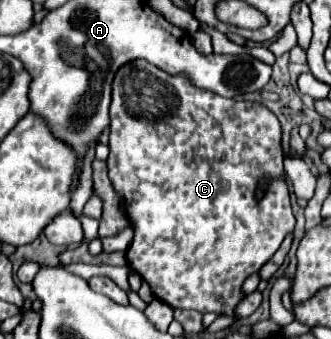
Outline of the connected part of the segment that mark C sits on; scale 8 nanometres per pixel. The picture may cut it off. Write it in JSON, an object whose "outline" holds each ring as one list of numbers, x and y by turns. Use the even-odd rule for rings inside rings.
{"outline":[[133,60,131,64,125,64,119,68,115,82,113,82,113,102,111,102,111,134,109,134,109,148,111,154,107,158,109,164,109,178,113,180,115,190,125,200,125,210,131,226,135,228,135,238,127,250,127,262,133,272,137,272,153,290,153,294,169,304,171,308,185,308,185,310,197,310,201,314,215,312,217,316,233,316,239,300,243,300,245,292,241,290,247,276,261,270,261,266,277,252,287,232,295,226,295,216,291,212,289,204,289,190,283,176,283,148,281,148,281,124,275,118,271,110,267,110,263,104,247,102,247,100,229,100,223,96,217,96,207,90,195,88,185,76,171,78,169,74,161,72,153,64,147,64,145,60],[259,176,271,176,271,188,265,192,263,198,255,198,255,188,259,182]]}

